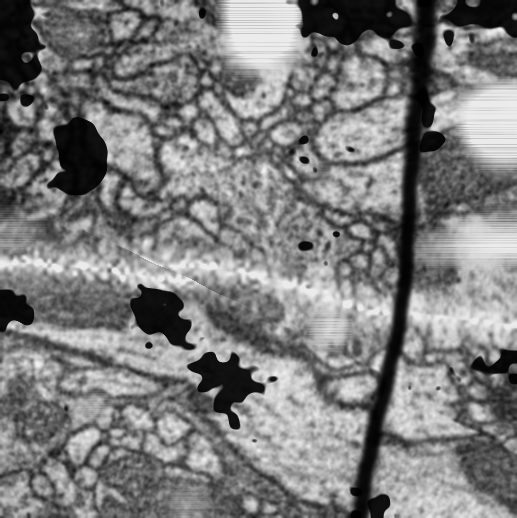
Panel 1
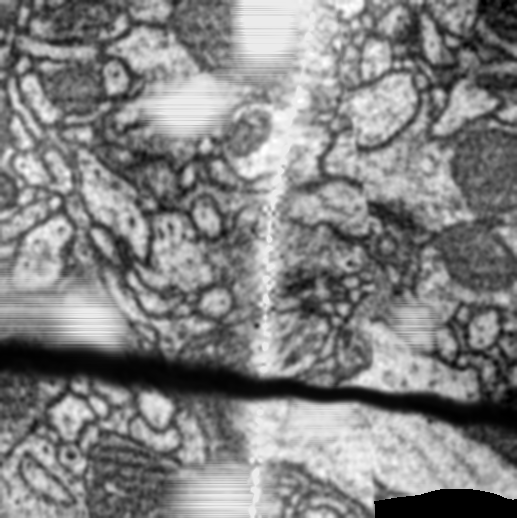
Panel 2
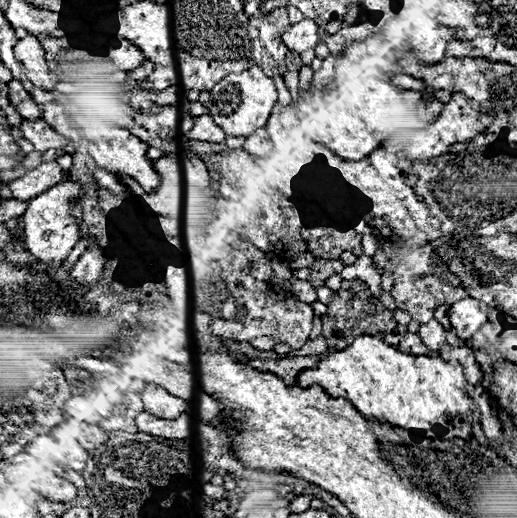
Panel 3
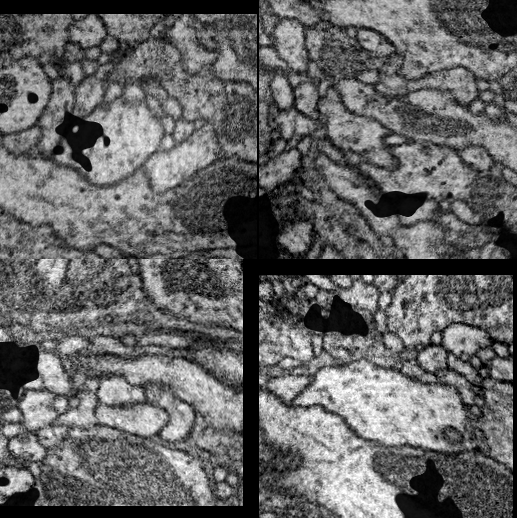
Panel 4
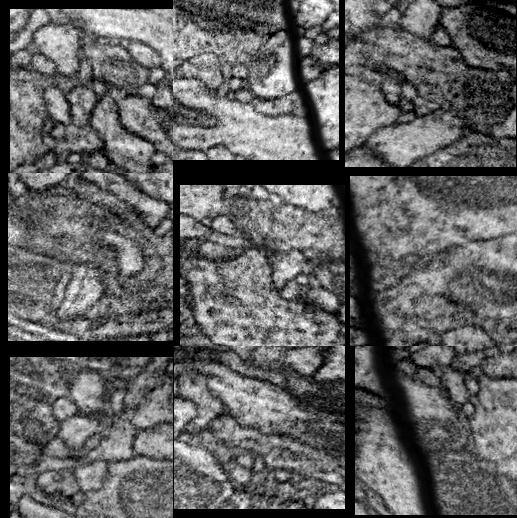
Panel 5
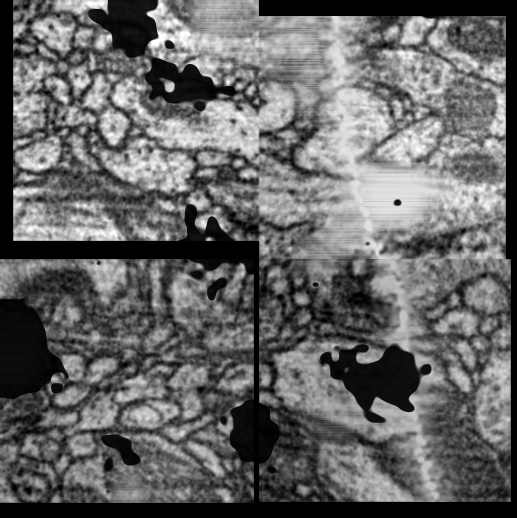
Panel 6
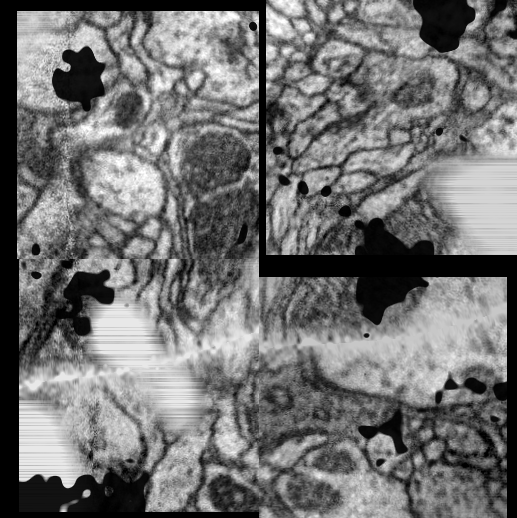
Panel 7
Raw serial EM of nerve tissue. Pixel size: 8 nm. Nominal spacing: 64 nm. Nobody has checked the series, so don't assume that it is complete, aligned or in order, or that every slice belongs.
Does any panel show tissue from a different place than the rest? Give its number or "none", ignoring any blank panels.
7

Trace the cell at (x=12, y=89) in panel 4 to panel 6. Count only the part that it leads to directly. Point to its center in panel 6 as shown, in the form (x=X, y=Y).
(x=266, y=106)

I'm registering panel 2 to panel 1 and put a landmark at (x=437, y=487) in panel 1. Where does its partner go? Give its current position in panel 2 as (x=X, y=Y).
(x=436, y=425)

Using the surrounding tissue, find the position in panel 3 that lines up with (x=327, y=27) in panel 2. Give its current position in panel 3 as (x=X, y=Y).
(x=279, y=22)

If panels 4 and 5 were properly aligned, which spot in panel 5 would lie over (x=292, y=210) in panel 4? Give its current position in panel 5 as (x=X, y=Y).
(x=60, y=212)

